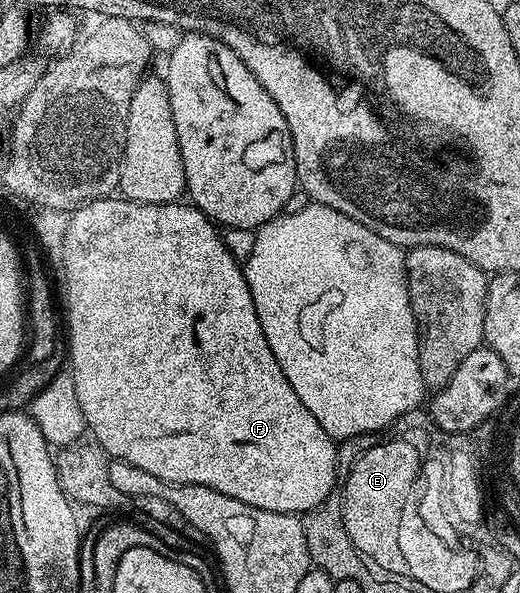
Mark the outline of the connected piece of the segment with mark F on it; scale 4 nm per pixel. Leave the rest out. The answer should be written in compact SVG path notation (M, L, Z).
M106 198L92 200L85 204L81 216L73 220L73 232L69 232L67 244L67 256L63 260L65 266L65 316L69 319L69 350L67 349L67 364L75 378L75 394L79 394L79 407L83 409L85 427L91 433L101 451L114 460L122 460L131 466L139 466L139 470L147 470L147 474L155 474L164 483L171 484L198 484L207 486L211 490L219 490L219 494L227 494L231 498L239 498L239 502L247 502L247 506L255 506L259 510L271 510L272 512L291 512L304 514L310 512L315 506L319 506L328 496L334 495L336 486L339 484L339 469L337 466L337 444L333 437L315 422L315 414L299 402L299 394L291 390L291 382L283 378L283 370L279 370L279 362L275 362L275 354L271 354L271 346L267 346L267 338L263 334L263 326L259 326L259 318L255 314L255 302L251 302L251 290L245 281L245 273L242 265L227 250L222 233L215 227L214 221L210 220L205 213L201 212L189 202L176 202L170 204L142 204L124 198Z

